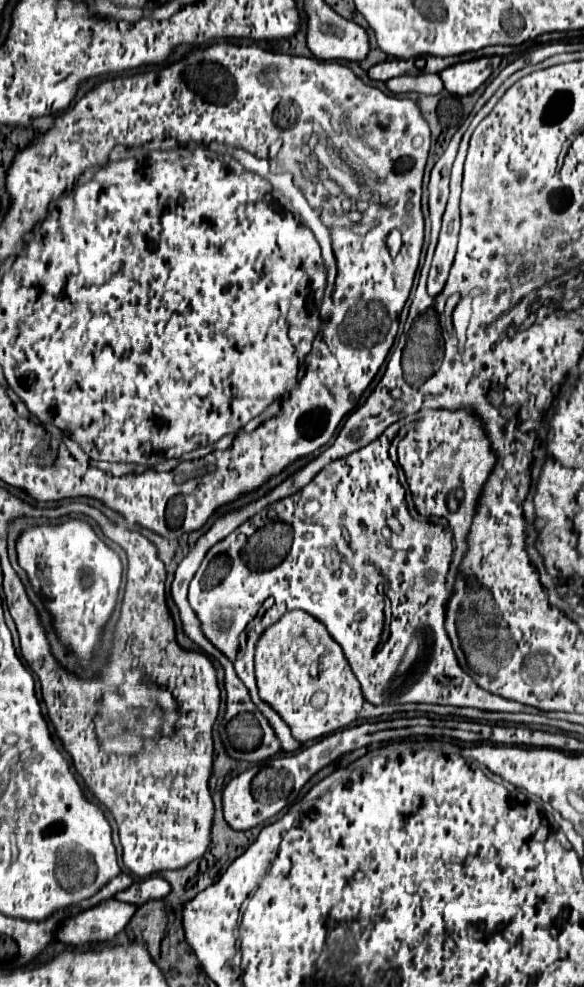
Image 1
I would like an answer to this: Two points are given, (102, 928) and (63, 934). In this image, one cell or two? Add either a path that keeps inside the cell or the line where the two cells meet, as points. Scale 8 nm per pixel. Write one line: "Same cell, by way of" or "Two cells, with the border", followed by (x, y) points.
Same cell, by way of (86, 935)

